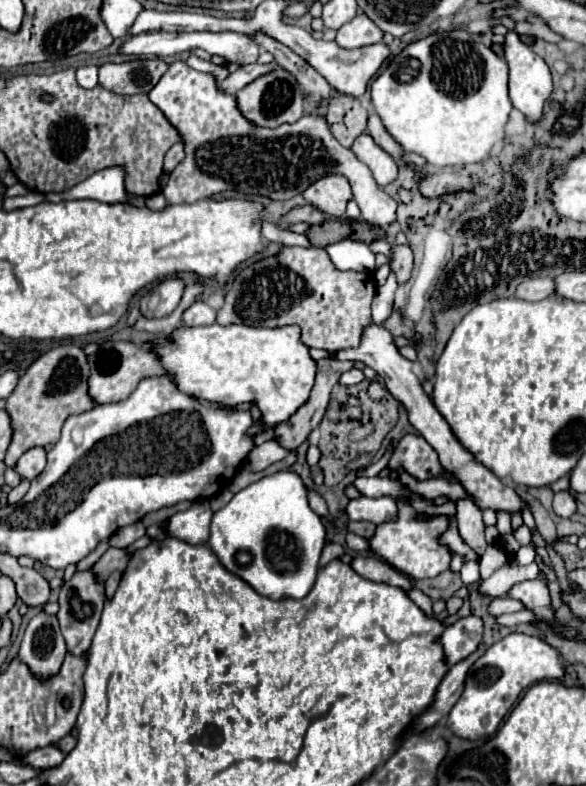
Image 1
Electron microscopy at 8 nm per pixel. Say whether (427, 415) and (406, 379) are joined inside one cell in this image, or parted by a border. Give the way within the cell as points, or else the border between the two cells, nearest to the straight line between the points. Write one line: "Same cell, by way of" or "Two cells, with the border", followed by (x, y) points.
Same cell, by way of (416, 397)

